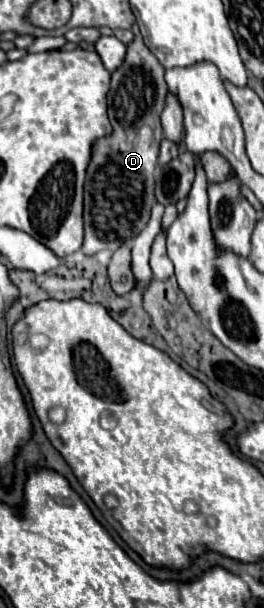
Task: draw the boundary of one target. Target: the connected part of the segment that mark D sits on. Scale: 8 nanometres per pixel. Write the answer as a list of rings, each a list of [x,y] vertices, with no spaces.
[[[132,26],[134,42],[128,44],[124,64],[112,74],[108,92],[108,116],[114,132],[96,140],[92,162],[84,184],[84,244],[82,252],[92,256],[98,250],[116,250],[134,238],[150,218],[154,204],[154,168],[162,140],[160,112],[168,92],[164,68],[144,44],[138,26]]]

